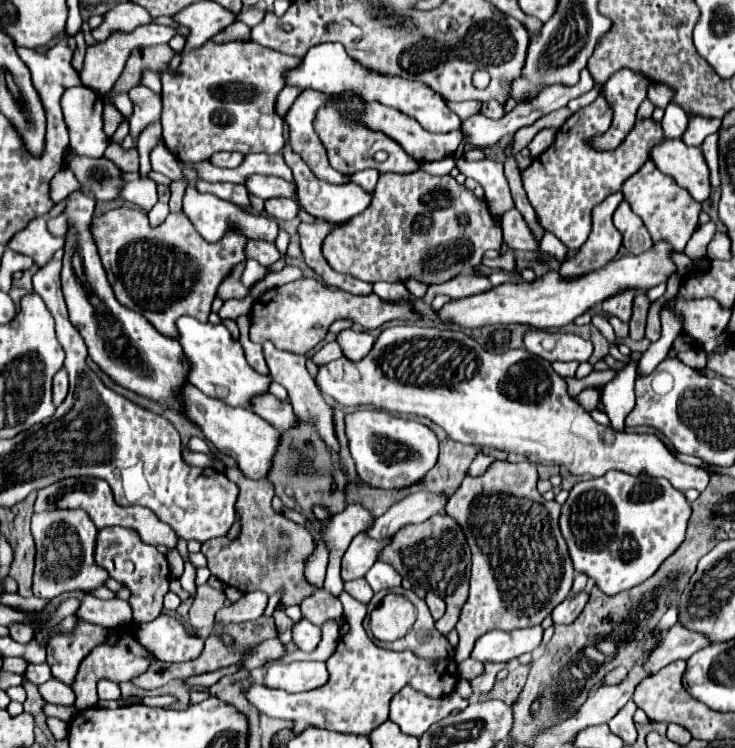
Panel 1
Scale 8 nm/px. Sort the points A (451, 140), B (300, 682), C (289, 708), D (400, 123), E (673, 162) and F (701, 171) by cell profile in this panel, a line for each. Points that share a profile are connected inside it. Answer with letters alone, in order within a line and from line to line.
A D
B
C
E F

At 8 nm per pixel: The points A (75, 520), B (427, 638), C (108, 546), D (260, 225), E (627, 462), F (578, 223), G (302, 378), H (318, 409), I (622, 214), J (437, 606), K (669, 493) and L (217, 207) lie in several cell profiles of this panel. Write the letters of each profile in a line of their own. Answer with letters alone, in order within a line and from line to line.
A
B
C
D L
E
F
G H
I
J
K

